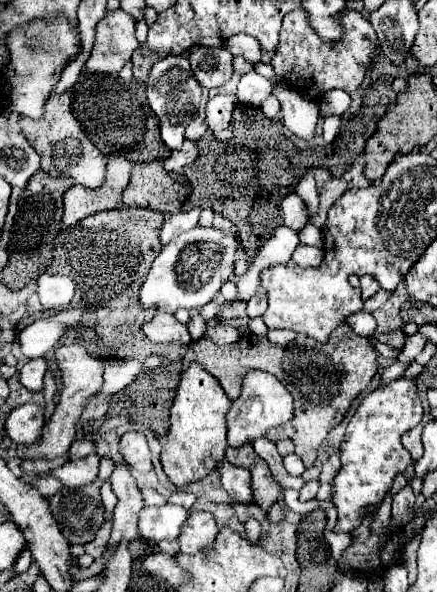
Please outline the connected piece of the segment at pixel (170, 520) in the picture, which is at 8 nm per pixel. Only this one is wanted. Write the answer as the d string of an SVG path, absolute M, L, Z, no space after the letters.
M178 505L144 507L138 513L138 535L146 541L176 539L180 525L186 521L188 511Z

